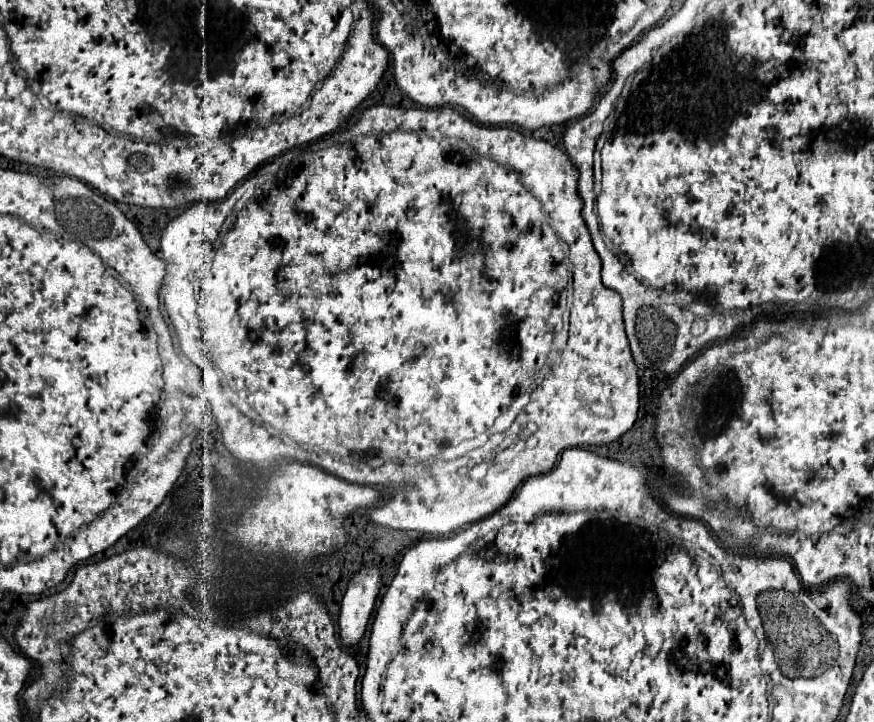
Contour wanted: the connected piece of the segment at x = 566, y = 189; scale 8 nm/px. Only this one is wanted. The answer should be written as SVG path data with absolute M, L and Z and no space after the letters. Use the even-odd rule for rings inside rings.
M375 105L370 108L370 118L362 118L360 114L350 120L350 124L352 130L346 126L326 140L292 148L276 156L272 162L260 166L252 178L246 179L224 200L208 204L196 202L168 222L160 246L184 246L184 232L204 232L198 244L206 246L206 264L166 264L166 314L176 328L180 350L202 370L204 392L222 432L222 444L236 460L256 470L272 468L282 460L298 460L326 468L328 472L338 472L338 476L348 482L384 486L388 498L384 498L384 504L380 502L366 512L368 520L386 528L442 536L496 512L508 502L514 488L524 478L548 472L562 450L602 446L626 434L634 426L638 414L638 366L624 332L620 294L604 288L600 280L600 256L590 242L590 234L586 232L580 214L582 200L578 196L578 170L562 149L550 142L524 136L512 128L478 126L449 106L424 110ZM286 172L290 172L290 186L282 186L282 174ZM492 244L504 244L504 250L496 264L486 264L486 248ZM573 264L574 300L569 329L562 330L564 290Z

